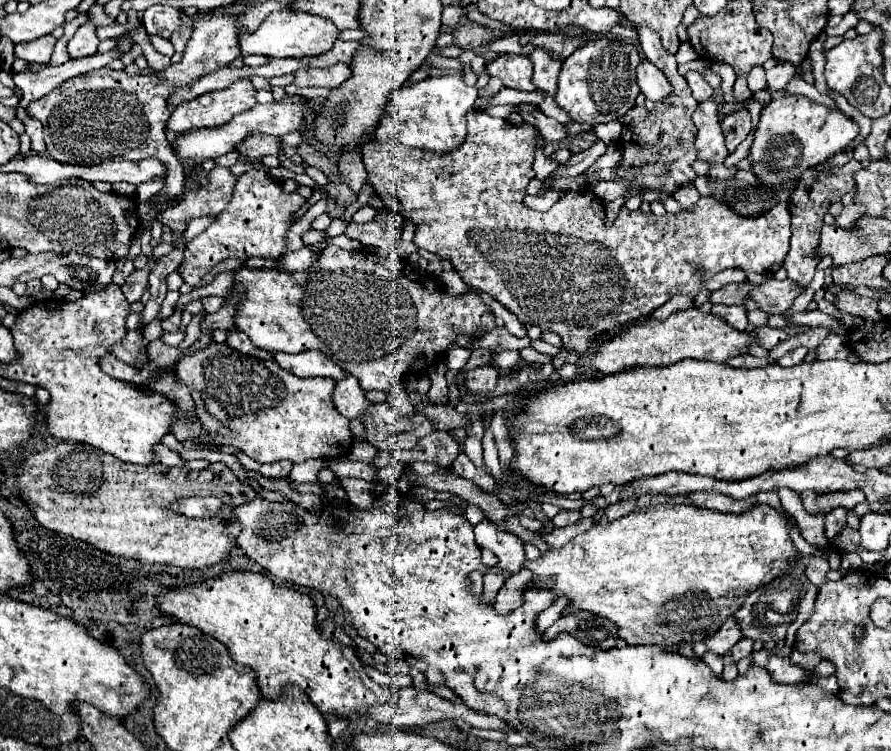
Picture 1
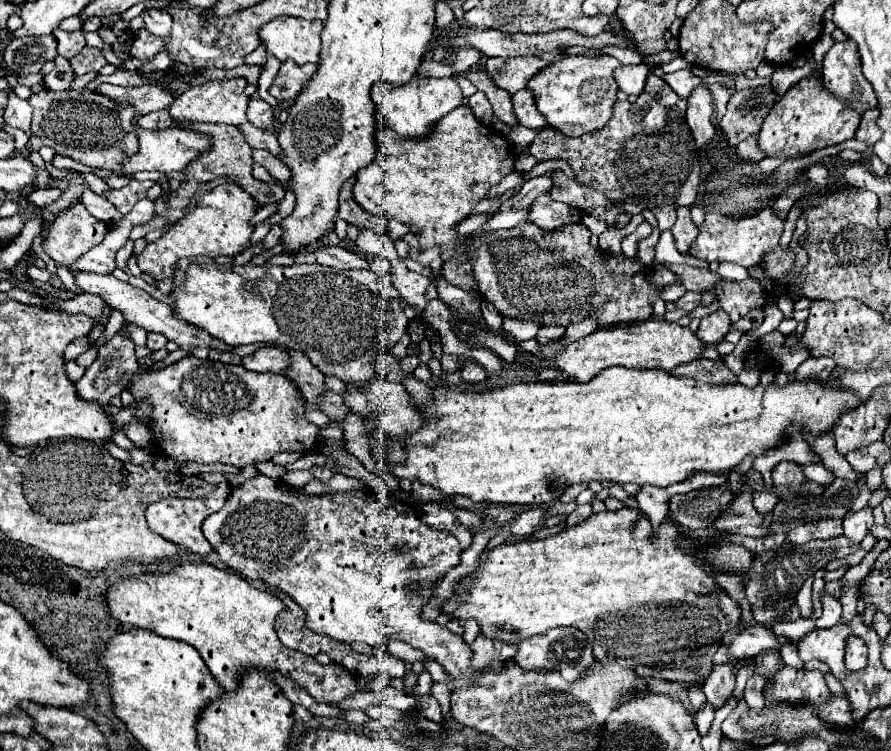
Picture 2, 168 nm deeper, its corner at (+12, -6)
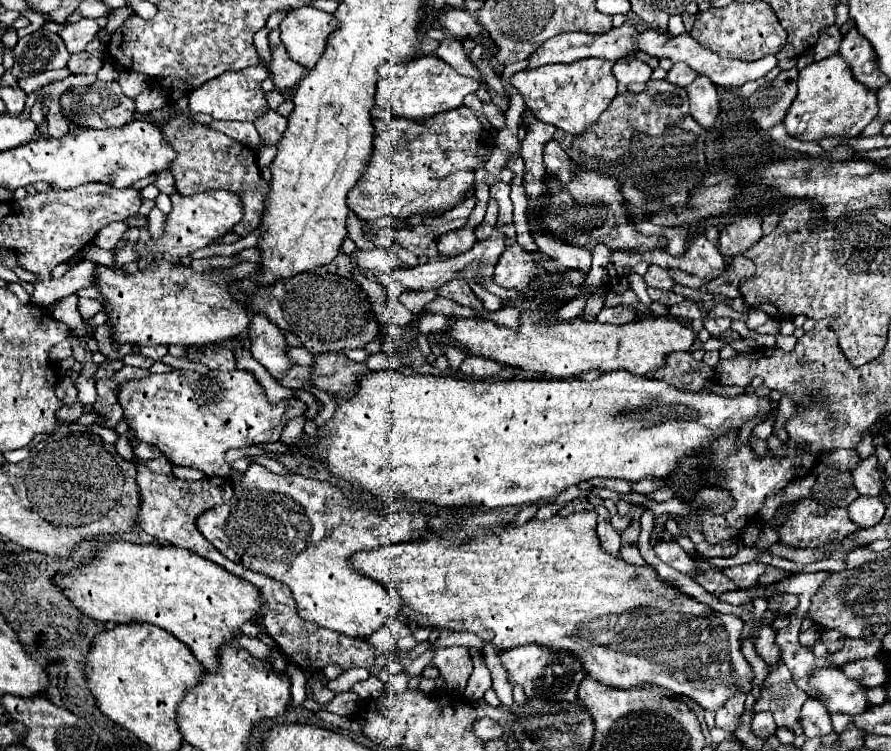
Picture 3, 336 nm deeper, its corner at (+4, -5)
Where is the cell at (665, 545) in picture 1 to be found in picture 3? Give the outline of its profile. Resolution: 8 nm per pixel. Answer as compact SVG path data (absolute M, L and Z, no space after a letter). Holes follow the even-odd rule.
M581 511L581 513L571 513L567 517L561 515L553 515L547 521L537 521L531 519L523 525L491 525L487 529L479 529L473 533L463 533L457 531L457 537L437 537L437 539L427 539L421 543L395 543L395 545L383 545L371 551L359 551L355 555L349 557L349 563L353 567L353 571L383 583L385 587L393 589L399 599L401 599L401 615L405 617L405 621L413 627L441 627L447 631L471 631L475 635L479 635L485 643L493 643L499 649L513 649L513 647L521 647L521 645L531 645L537 643L541 647L547 647L553 653L571 653L575 655L581 663L583 669L589 677L617 687L617 689L633 689L639 685L659 685L665 687L669 691L673 691L675 695L683 695L693 699L695 703L699 703L703 709L707 711L717 711L721 709L739 689L753 689L753 669L749 665L749 661L743 657L741 653L741 645L739 645L739 635L743 629L743 621L735 615L721 615L711 611L707 605L697 603L695 599L683 595L679 589L667 585L653 567L633 567L621 559L615 559L611 555L607 555L595 535L595 511Z

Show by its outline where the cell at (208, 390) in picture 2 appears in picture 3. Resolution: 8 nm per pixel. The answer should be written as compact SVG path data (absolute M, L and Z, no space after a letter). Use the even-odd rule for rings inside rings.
M173 369L161 375L149 375L145 379L131 379L123 381L117 391L119 405L123 407L125 421L129 429L135 433L139 441L155 445L161 453L173 463L183 467L201 469L205 475L213 477L229 477L231 465L225 463L227 449L245 449L251 443L273 443L279 441L283 425L307 411L305 403L299 399L285 399L277 405L271 405L263 387L257 383L253 373L233 369L227 373L213 373L199 375L191 369Z

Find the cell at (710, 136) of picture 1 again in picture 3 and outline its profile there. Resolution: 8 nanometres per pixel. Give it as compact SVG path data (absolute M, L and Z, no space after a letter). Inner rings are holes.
M699 75L687 89L689 101L691 101L691 115L693 119L703 125L711 127L715 123L715 117L719 113L719 97L717 87L703 75Z

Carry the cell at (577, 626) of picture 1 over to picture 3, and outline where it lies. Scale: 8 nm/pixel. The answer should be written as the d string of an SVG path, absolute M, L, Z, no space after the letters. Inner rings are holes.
M525 645L525 647L503 651L501 665L507 671L509 683L523 687L527 699L547 699L547 701L573 703L577 697L577 689L579 689L581 681L585 679L583 665L573 655L549 653L549 649L541 649L541 645Z

